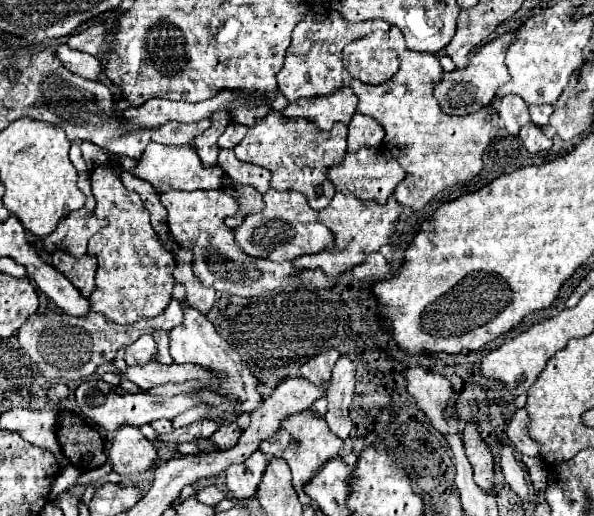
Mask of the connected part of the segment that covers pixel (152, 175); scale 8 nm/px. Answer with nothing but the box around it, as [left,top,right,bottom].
[132,143,226,193]

